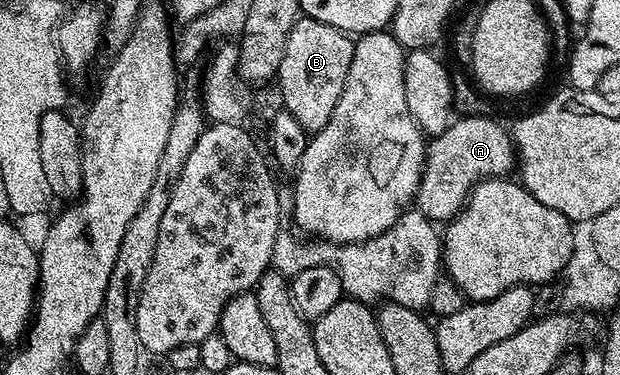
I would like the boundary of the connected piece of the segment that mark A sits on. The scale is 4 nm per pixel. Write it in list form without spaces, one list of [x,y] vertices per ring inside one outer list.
[[[485,115],[456,118],[445,133],[427,143],[427,159],[414,202],[418,211],[432,221],[450,221],[467,203],[475,186],[484,179],[507,177],[516,166],[517,156],[513,135],[495,120]]]

